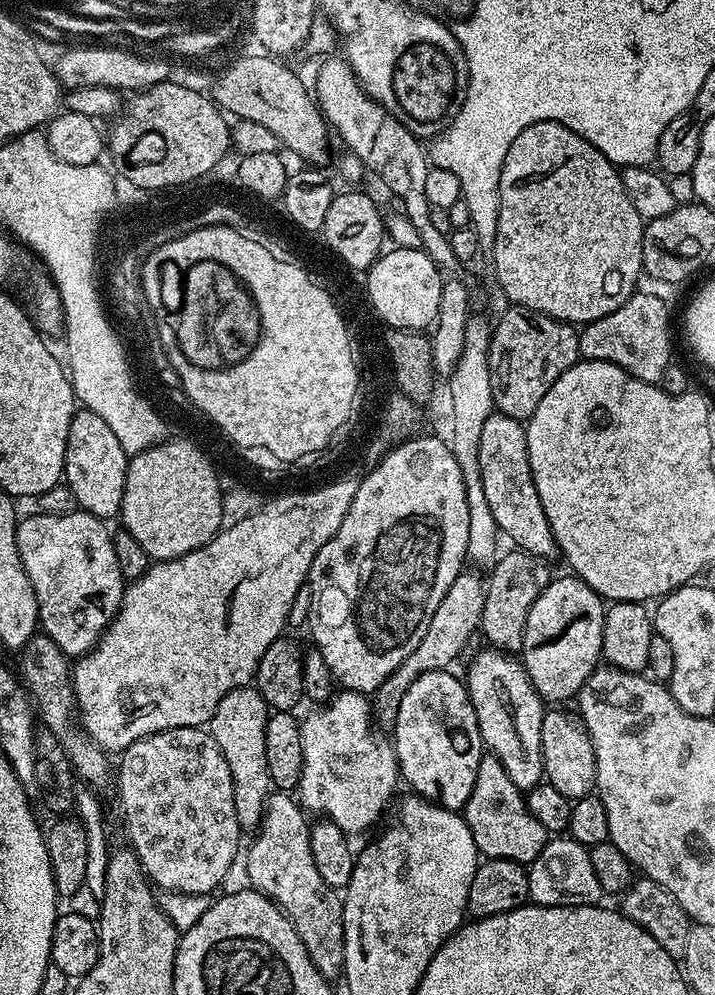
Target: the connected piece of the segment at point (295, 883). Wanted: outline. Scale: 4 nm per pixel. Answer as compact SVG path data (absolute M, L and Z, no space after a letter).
M279 790L269 795L264 816L253 835L256 837L246 848L248 880L255 891L269 896L287 914L316 969L323 976L336 978L344 970L344 902L337 889L322 882L322 874L318 874L318 866L314 866L314 854L310 854L310 820L307 818L295 795Z

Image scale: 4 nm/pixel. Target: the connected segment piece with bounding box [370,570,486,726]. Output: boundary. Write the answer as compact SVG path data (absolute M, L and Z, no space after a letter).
M461 570L458 578L446 590L442 602L438 602L438 610L434 610L434 618L430 618L430 626L426 626L426 634L422 634L422 642L402 658L402 666L378 686L378 690L371 697L372 718L377 725L388 724L395 725L398 718L398 706L402 706L402 698L406 690L410 690L413 682L418 682L422 674L430 674L441 670L451 669L452 663L464 652L464 647L472 640L472 635L477 635L482 618L482 606L484 605L485 581L480 580L469 570Z

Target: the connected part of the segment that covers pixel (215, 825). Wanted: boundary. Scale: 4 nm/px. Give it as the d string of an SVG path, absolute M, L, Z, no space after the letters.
M171 728L141 740L125 748L118 756L118 767L114 772L114 788L120 791L120 808L124 811L124 828L128 831L127 843L130 845L140 865L144 867L144 874L157 889L167 892L181 892L184 895L209 895L214 893L216 887L228 876L236 855L241 855L240 835L242 829L238 822L238 814L234 810L234 782L230 778L230 766L226 766L226 758L222 758L222 750L218 750L218 742L214 742L211 731L199 728Z

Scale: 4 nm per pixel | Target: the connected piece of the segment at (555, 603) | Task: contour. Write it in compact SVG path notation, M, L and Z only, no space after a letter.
M567 574L568 576L560 576L549 579L547 586L542 590L542 594L538 594L538 598L534 602L534 606L530 606L530 614L526 618L526 634L524 635L524 647L522 649L522 663L525 670L528 672L530 682L534 686L534 690L540 696L540 699L545 702L551 700L568 700L579 697L582 686L590 678L590 674L595 672L602 660L604 647L602 646L602 634L604 633L604 613L606 611L605 601L596 593L585 580L580 579L575 574Z

